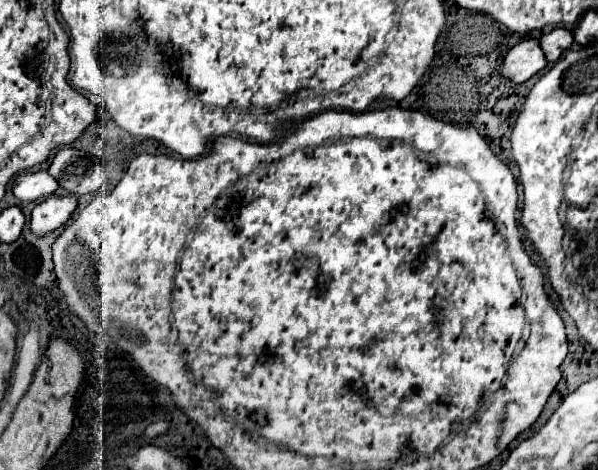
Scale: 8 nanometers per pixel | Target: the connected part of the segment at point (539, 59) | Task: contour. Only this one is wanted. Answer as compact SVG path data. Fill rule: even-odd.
M524 39L514 45L502 61L500 75L512 83L524 83L548 65L538 39Z

